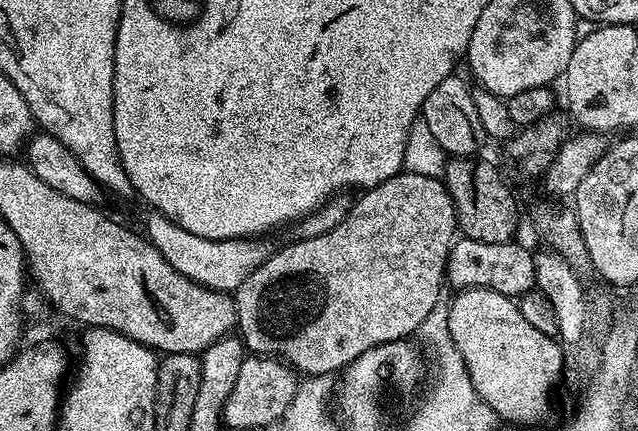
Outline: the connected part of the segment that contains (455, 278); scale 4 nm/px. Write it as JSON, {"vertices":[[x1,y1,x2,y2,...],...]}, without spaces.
{"vertices":[[467,237,455,240,446,256,445,280,455,285,455,290,490,288,506,297,519,298,534,284,534,253,513,240,502,243,480,243]]}

